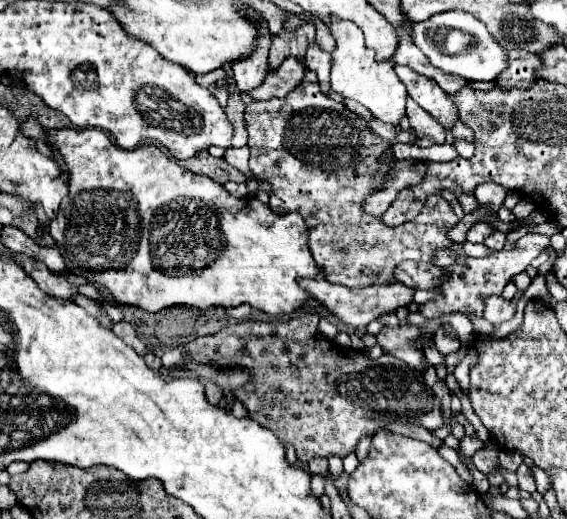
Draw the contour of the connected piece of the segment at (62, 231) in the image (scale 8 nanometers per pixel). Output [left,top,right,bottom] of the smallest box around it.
[48,129,320,315]

